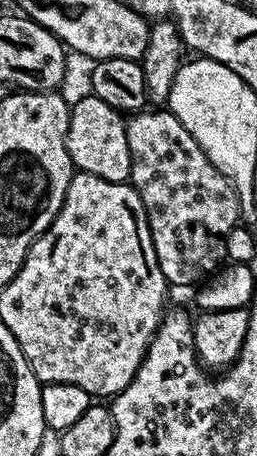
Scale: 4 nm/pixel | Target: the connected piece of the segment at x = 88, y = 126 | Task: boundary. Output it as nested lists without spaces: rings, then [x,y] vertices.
[[[90,95],[72,104],[69,110],[67,150],[74,169],[95,174],[107,182],[124,184],[129,180],[131,150],[127,146],[127,120],[116,108],[107,106],[98,96]]]

